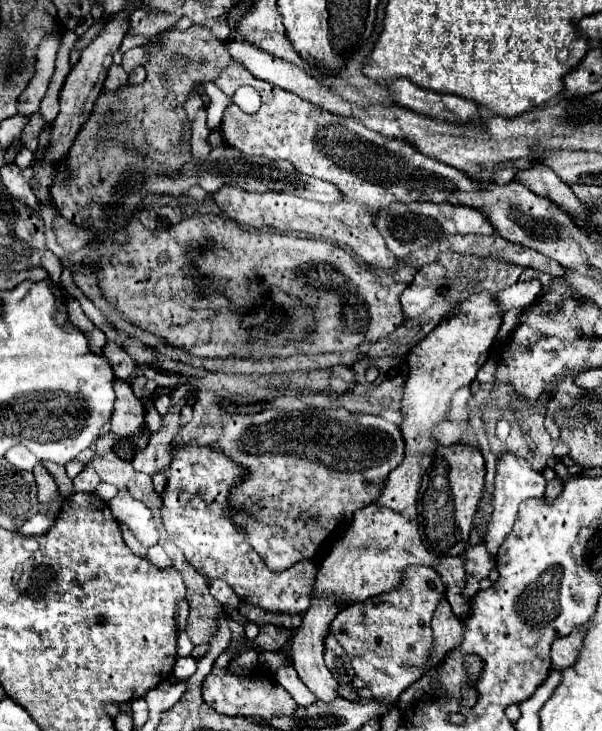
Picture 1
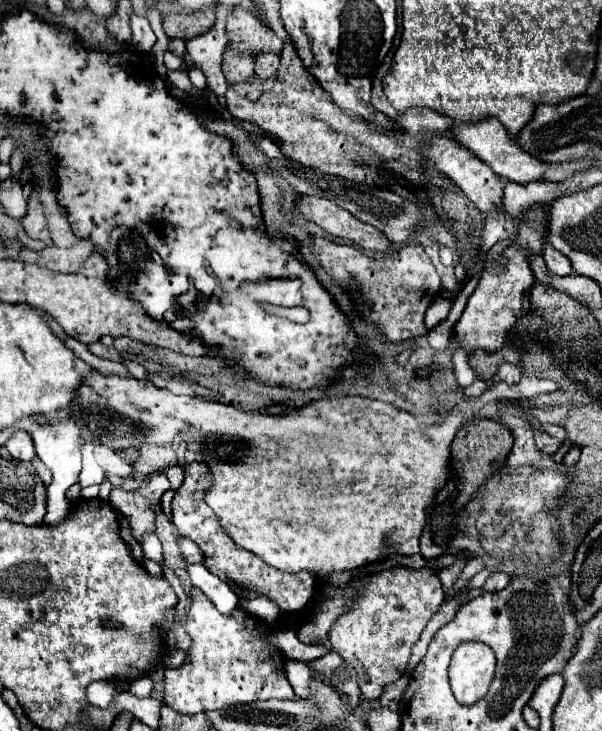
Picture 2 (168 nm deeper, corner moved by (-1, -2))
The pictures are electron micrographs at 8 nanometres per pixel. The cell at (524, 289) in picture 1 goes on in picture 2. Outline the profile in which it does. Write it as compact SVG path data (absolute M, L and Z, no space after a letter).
M546 246L542 256L546 256L546 268L550 274L556 274L556 276L570 276L572 274L572 266L570 266L568 258L564 254L560 254L558 250Z

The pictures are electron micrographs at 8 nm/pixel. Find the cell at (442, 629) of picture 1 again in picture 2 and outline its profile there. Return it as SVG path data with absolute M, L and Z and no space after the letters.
M460 560L460 562L452 564L452 566L446 566L446 568L442 568L442 570L438 572L438 578L440 578L440 582L442 582L442 590L444 590L444 592L448 592L448 590L456 584L462 568L464 568L464 560Z

